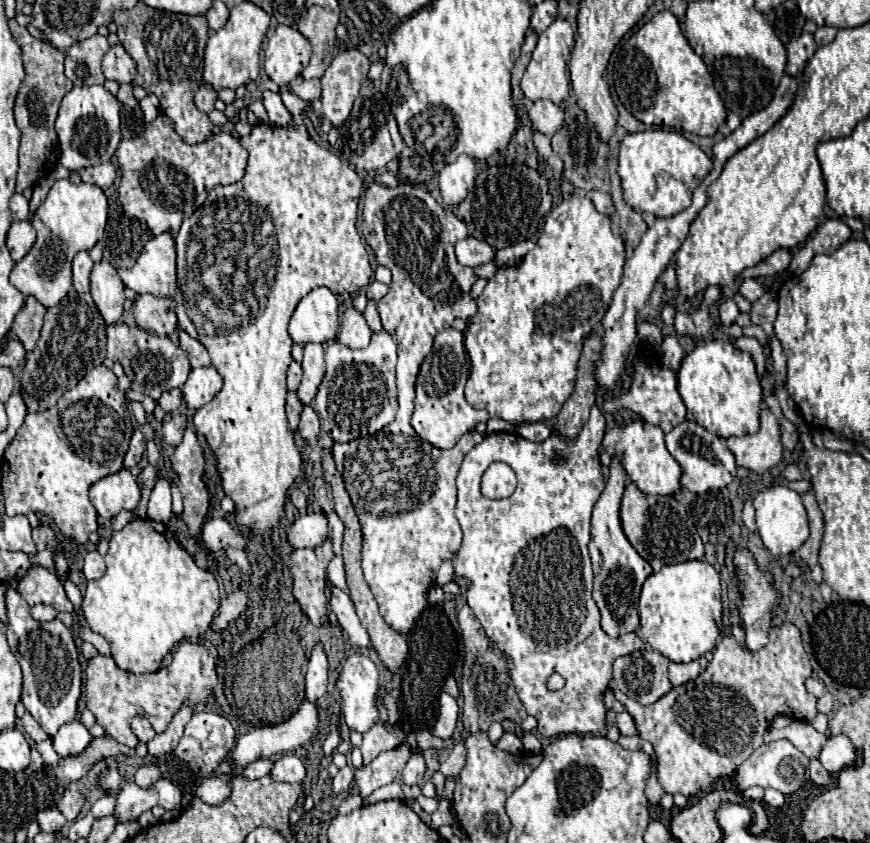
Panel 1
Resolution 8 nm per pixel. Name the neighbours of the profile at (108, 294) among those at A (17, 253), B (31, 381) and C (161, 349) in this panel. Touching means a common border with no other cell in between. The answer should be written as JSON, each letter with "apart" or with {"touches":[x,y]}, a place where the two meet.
{"A":"apart","B":{"touches":[97,308]},"C":{"touches":[114,322]}}

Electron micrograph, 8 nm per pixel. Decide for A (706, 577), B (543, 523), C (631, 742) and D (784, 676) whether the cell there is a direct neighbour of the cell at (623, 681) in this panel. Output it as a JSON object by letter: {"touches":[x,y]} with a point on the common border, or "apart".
{"A":{"touches":[659,652]},"B":{"touches":[619,657]},"C":"apart","D":{"touches":[637,701]}}

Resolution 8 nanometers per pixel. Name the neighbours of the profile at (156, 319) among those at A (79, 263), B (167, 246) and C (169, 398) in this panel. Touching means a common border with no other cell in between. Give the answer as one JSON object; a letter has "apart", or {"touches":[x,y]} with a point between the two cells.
{"A":"apart","B":{"touches":[155,295]},"C":"apart"}

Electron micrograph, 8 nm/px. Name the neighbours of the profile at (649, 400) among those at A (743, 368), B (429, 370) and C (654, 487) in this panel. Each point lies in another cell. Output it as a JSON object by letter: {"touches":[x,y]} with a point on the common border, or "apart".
{"A":{"touches":[680,396]},"B":"apart","C":{"touches":[650,423]}}

